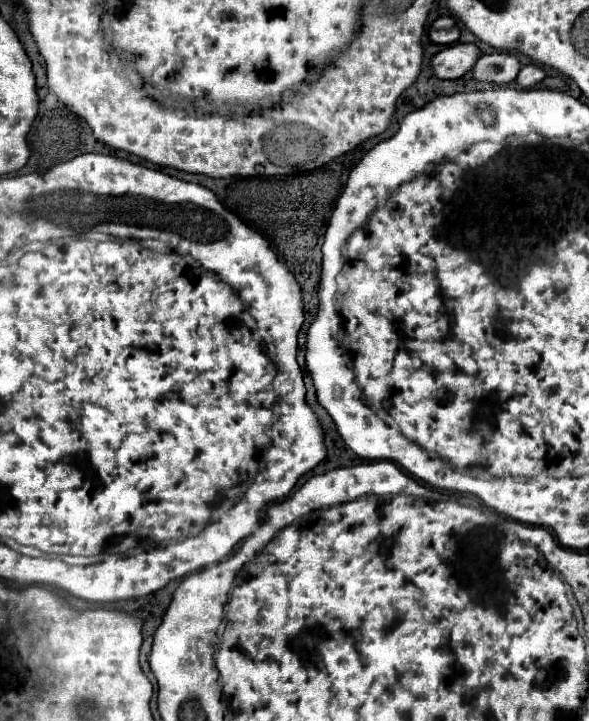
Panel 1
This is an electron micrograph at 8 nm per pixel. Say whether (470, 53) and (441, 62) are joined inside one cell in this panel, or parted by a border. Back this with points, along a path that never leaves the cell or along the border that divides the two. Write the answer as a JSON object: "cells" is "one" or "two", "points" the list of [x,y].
{"cells":"one","points":[[454,55]]}

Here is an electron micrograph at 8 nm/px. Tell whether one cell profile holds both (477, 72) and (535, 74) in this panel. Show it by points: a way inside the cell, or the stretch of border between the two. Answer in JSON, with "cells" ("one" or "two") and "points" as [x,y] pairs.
{"cells":"two","points":[[515,81],[516,77],[518,76],[518,73],[520,72],[521,66]]}

